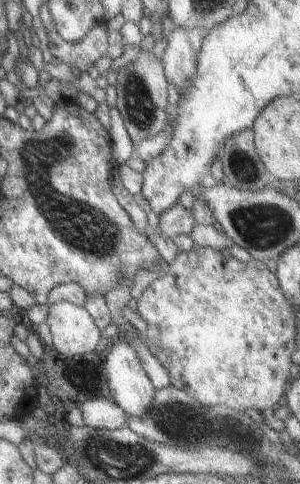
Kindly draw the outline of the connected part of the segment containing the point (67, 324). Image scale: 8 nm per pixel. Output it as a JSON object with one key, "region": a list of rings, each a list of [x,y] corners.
{"region":[[[64,300],[48,304],[44,321],[51,335],[51,348],[62,356],[93,352],[104,335],[85,308]]]}

